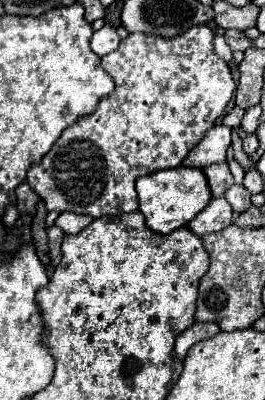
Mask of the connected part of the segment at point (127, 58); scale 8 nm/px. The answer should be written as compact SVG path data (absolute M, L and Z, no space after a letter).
M195 25L173 39L131 33L113 53L101 57L101 67L115 81L115 91L99 101L93 115L67 127L41 163L33 165L27 173L27 183L45 201L47 211L71 211L91 217L119 217L137 211L137 177L159 169L179 167L223 115L233 97L235 81L231 69L215 55L211 41L213 31L207 25Z

